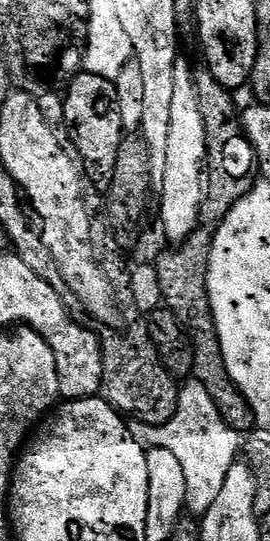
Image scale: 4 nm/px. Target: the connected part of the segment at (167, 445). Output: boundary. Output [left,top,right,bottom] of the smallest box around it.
[142,379,242,515]

